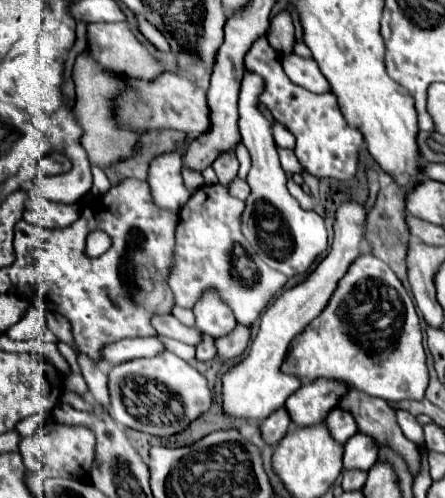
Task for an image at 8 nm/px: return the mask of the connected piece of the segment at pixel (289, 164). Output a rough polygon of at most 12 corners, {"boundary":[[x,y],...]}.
{"boundary":[[277,148],[285,172],[303,170],[293,150]]}

